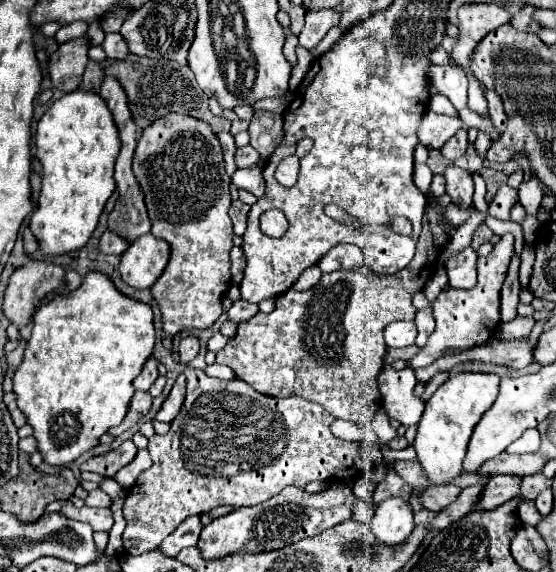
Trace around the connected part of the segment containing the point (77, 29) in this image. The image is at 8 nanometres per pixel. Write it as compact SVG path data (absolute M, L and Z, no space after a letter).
M76 21L76 23L70 23L70 25L66 25L66 27L60 27L58 33L54 35L54 39L56 39L58 45L62 45L62 43L66 43L66 41L72 41L72 39L76 39L76 37L82 37L82 35L86 33L86 29L88 29L88 25L84 25L82 21Z

